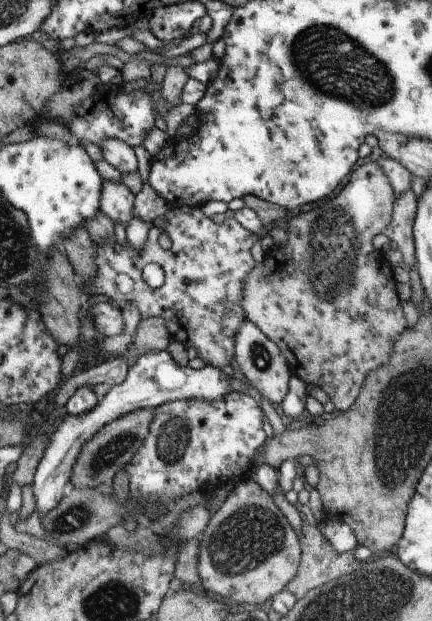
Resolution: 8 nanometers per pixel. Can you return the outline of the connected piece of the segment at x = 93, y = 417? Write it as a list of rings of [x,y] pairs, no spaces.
[[[152,350],[139,357],[134,366],[128,369],[128,375],[122,384],[112,386],[110,391],[89,411],[79,415],[67,413],[56,426],[43,456],[33,475],[33,492],[36,499],[35,510],[40,512],[40,520],[45,514],[60,504],[66,488],[70,487],[73,466],[76,464],[83,446],[103,426],[115,418],[140,409],[155,409],[164,403],[200,399],[217,401],[231,392],[231,376],[225,374],[220,367],[206,365],[201,369],[192,369],[178,365],[168,351]]]

